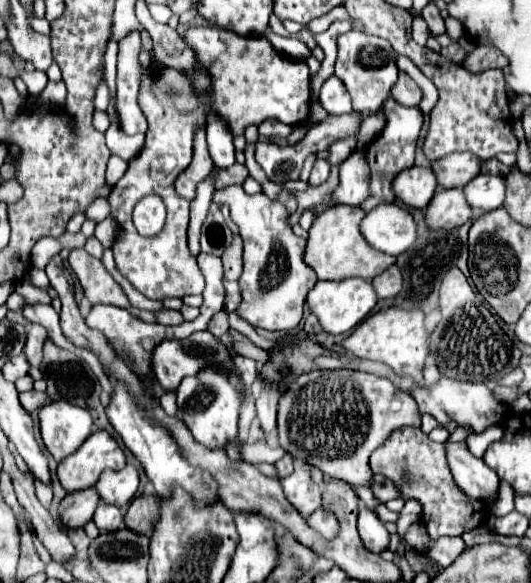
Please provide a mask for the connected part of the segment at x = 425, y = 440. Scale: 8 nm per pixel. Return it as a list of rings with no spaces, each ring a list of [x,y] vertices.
[[[399,429],[387,439],[387,445],[379,447],[371,455],[371,469],[373,473],[381,473],[397,483],[403,485],[401,497],[403,499],[417,499],[423,505],[423,523],[427,533],[437,539],[443,535],[463,535],[465,531],[475,529],[483,523],[487,507],[481,501],[467,497],[461,489],[457,489],[451,471],[447,467],[445,457],[445,443],[435,443],[421,429]]]

